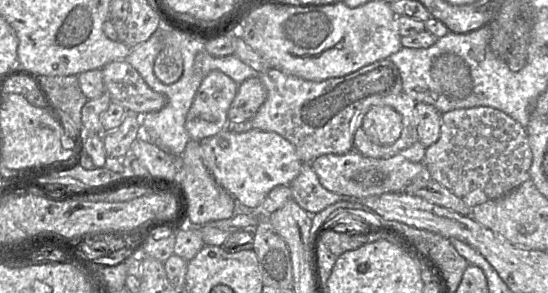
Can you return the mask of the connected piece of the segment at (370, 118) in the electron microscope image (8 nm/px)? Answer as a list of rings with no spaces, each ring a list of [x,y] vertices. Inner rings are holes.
[[[374,106],[366,113],[361,127],[373,143],[389,145],[401,135],[402,118],[392,107]]]

